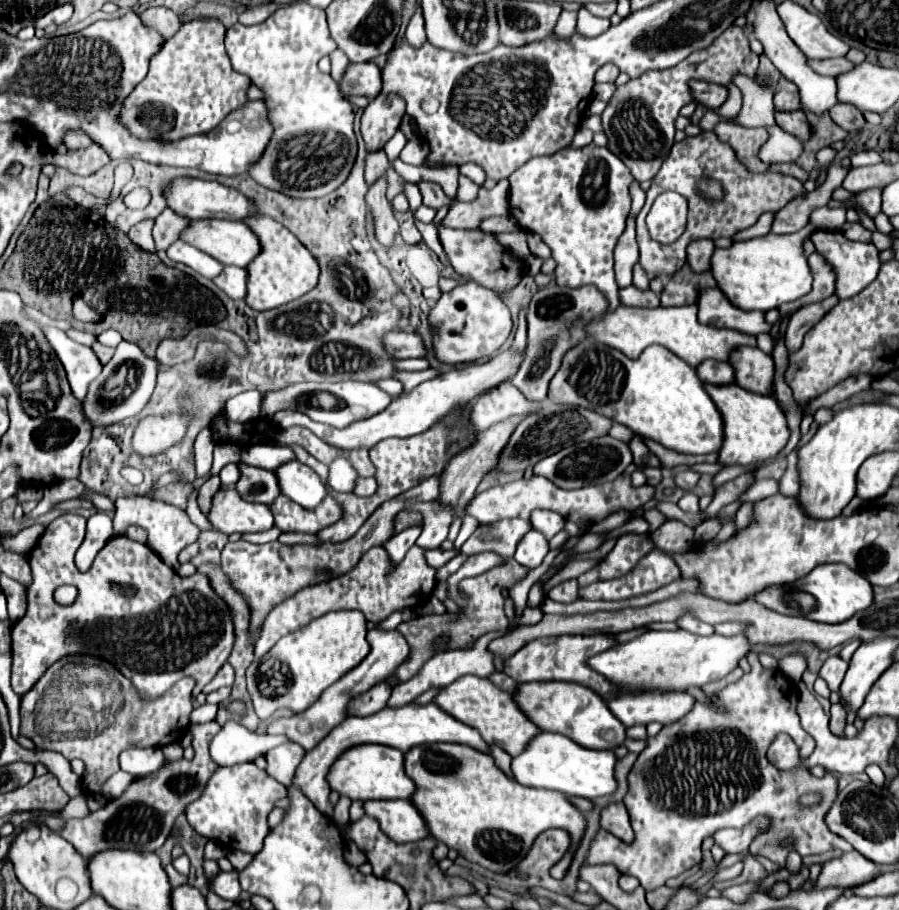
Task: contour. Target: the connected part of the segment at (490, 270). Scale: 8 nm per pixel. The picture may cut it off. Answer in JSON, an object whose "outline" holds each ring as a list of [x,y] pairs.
{"outline":[[[440,206],[436,216],[434,216],[434,226],[438,228],[438,238],[444,246],[444,252],[452,264],[452,268],[460,274],[460,276],[468,276],[474,282],[494,290],[494,292],[504,292],[512,286],[516,286],[522,278],[522,262],[518,258],[514,258],[508,250],[504,250],[492,234],[484,234],[482,230],[454,230],[454,228],[446,228],[442,224],[444,216],[446,216],[448,206]]]}

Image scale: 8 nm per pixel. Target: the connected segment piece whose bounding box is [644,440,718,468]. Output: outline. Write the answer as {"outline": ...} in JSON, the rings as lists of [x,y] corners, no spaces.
{"outline":[[[644,440],[646,446],[660,458],[662,466],[666,468],[672,468],[672,466],[678,466],[678,464],[686,464],[686,466],[692,466],[696,462],[716,462],[718,454],[706,454],[706,456],[686,456],[686,454],[676,454],[674,450],[666,450],[664,446],[660,446],[658,442],[654,440]]]}

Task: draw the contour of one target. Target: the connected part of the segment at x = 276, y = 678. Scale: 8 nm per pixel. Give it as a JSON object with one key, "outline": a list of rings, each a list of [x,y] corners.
{"outline":[[[358,610],[329,612],[308,626],[280,638],[266,656],[254,660],[246,670],[248,692],[258,718],[266,720],[280,708],[304,712],[328,686],[356,668],[368,652],[366,618]]]}

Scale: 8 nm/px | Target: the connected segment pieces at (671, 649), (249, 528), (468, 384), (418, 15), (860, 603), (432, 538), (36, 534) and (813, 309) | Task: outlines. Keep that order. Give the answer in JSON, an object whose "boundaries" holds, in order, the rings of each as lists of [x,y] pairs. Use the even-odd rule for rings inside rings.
{"boundaries":[[[[686,630],[646,632],[624,644],[612,646],[588,660],[588,666],[600,672],[616,690],[616,694],[640,692],[672,692],[704,686],[730,674],[738,660],[748,654],[746,636],[698,636]]],[[[218,490],[208,520],[214,524],[216,530],[224,534],[262,532],[274,526],[274,514],[266,504],[246,502],[242,500],[242,496],[238,496],[236,490]]],[[[506,350],[502,354],[492,356],[486,362],[474,362],[474,364],[464,366],[464,368],[454,368],[454,370],[446,372],[444,376],[438,376],[434,380],[422,382],[414,390],[400,394],[398,398],[392,400],[392,404],[384,412],[380,412],[380,414],[376,414],[372,418],[366,418],[366,420],[358,420],[358,422],[354,422],[354,424],[350,424],[346,428],[334,428],[334,426],[328,426],[328,424],[320,424],[320,422],[310,420],[302,412],[290,412],[290,410],[276,412],[274,422],[280,424],[280,426],[282,424],[284,426],[292,426],[292,424],[306,426],[314,434],[318,434],[324,442],[328,442],[328,444],[332,444],[336,448],[346,448],[346,450],[360,448],[360,446],[372,448],[374,444],[378,444],[384,438],[392,438],[392,436],[408,438],[408,436],[416,436],[416,434],[422,434],[422,432],[430,430],[434,424],[438,424],[438,420],[442,420],[442,416],[448,416],[456,406],[464,406],[472,398],[482,394],[486,388],[496,386],[498,382],[512,378],[516,374],[522,358],[524,358],[524,354],[514,354],[512,350]]],[[[420,4],[416,6],[416,12],[412,14],[410,22],[408,22],[408,28],[406,28],[406,40],[414,46],[422,44],[426,40],[426,34],[424,34],[424,20],[422,20],[422,8]]],[[[844,564],[816,566],[808,576],[804,576],[792,584],[782,584],[782,586],[774,586],[774,588],[780,588],[780,594],[770,594],[770,588],[764,588],[762,592],[754,594],[752,598],[774,612],[780,612],[786,616],[802,616],[802,618],[810,618],[810,620],[826,622],[826,624],[840,624],[840,622],[852,618],[856,612],[866,610],[874,598],[872,584],[864,576],[860,576],[858,572],[850,570]],[[806,596],[812,596],[812,602],[806,602]]],[[[436,500],[434,502],[414,502],[406,510],[422,512],[424,530],[418,538],[418,546],[422,546],[426,550],[440,548],[440,544],[448,536],[450,522],[454,520],[454,512],[450,512],[450,504],[442,504],[442,502],[436,502]]],[[[34,524],[32,528],[26,528],[26,530],[18,532],[14,538],[2,538],[2,544],[4,544],[6,550],[24,554],[24,552],[28,552],[28,550],[34,548],[34,544],[40,540],[42,532],[44,532],[44,526]]],[[[832,294],[830,298],[822,300],[822,302],[814,302],[814,304],[808,304],[808,306],[802,306],[800,310],[796,310],[792,316],[790,316],[790,322],[788,322],[788,330],[786,330],[786,348],[790,354],[794,354],[796,350],[800,350],[802,346],[802,338],[804,334],[830,310],[838,304],[838,296]]]]}

